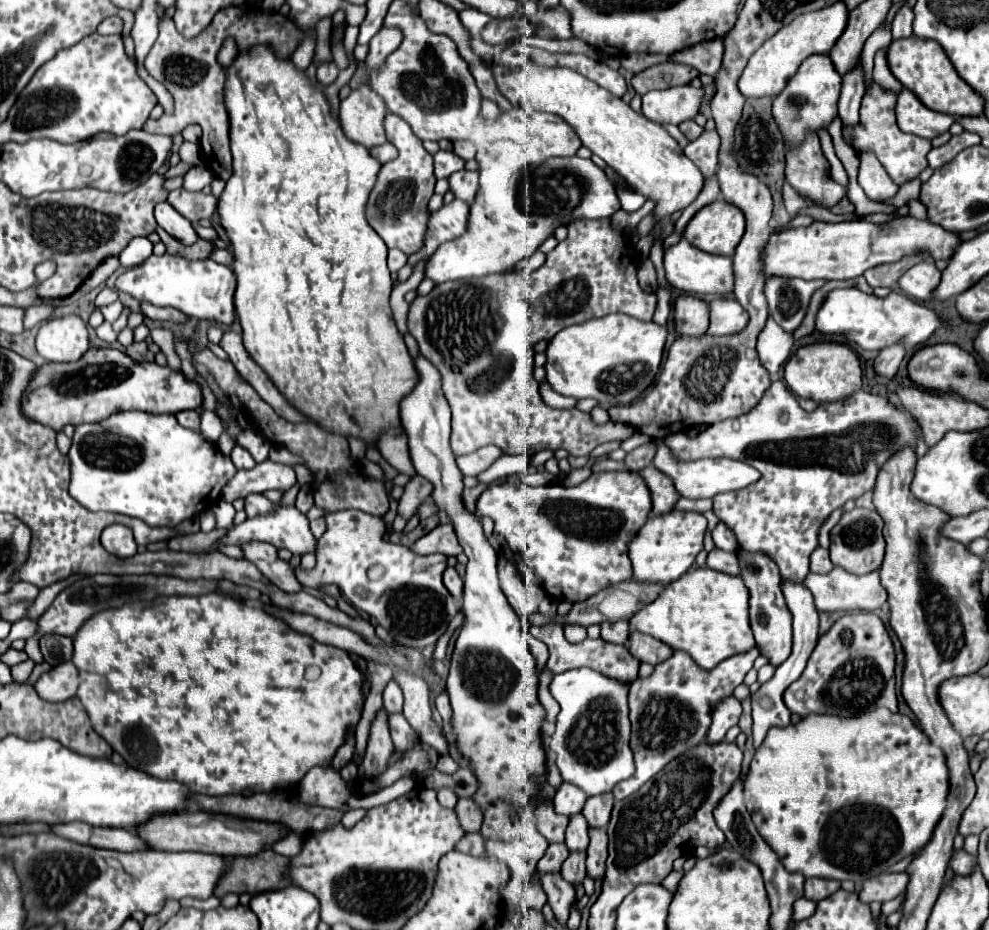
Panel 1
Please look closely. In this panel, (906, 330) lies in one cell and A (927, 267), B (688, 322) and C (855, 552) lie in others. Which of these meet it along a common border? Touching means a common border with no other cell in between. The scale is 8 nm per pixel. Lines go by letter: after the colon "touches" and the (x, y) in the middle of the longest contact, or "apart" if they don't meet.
A: touches (907, 296)
B: apart
C: apart

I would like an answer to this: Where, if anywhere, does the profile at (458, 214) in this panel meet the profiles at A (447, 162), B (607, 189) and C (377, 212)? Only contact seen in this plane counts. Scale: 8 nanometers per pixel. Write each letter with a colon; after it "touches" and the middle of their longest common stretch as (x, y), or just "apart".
A: apart
B: touches (454, 237)
C: touches (423, 238)

